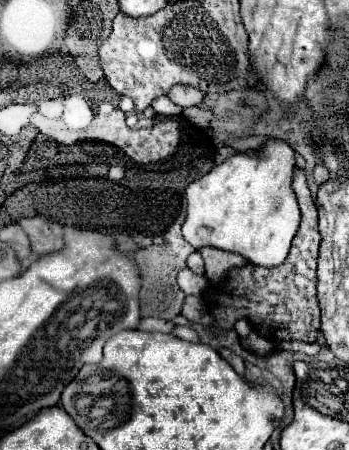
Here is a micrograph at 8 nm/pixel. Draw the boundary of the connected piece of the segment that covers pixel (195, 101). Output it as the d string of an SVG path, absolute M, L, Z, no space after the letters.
M177 85L169 91L169 99L179 105L179 107L195 107L203 103L203 91L195 89L195 87L185 87L185 85Z

